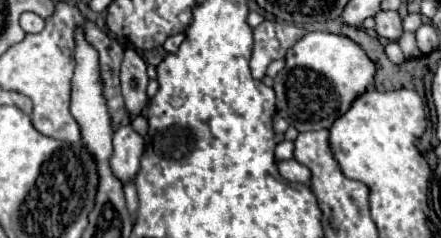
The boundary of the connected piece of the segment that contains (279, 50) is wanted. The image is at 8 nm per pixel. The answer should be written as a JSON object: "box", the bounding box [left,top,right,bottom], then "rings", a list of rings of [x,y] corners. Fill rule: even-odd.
{"box":[251,20,307,80],"rings":[[[263,20],[255,30],[255,48],[251,56],[251,74],[255,80],[265,76],[267,66],[273,60],[279,60],[287,54],[287,50],[307,34],[305,28],[295,24],[277,22],[277,20]]]}

